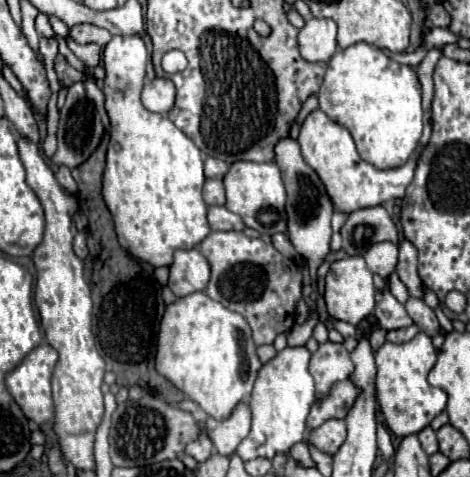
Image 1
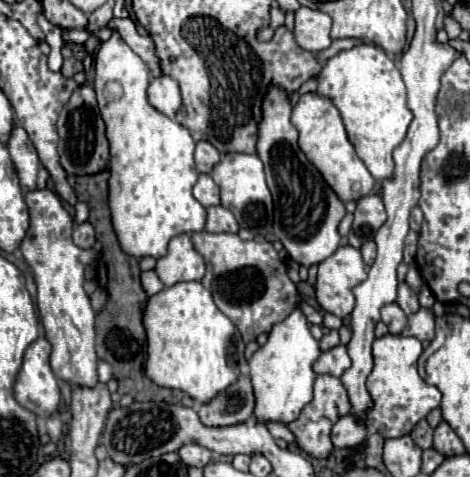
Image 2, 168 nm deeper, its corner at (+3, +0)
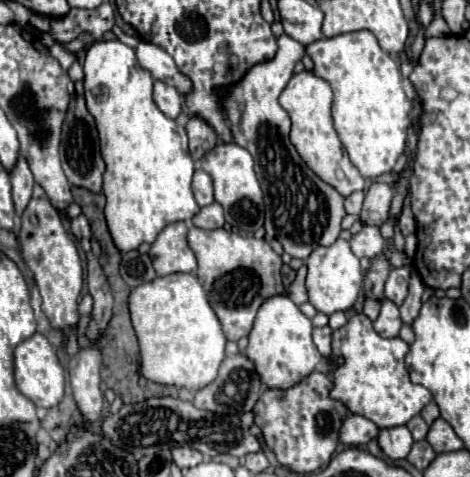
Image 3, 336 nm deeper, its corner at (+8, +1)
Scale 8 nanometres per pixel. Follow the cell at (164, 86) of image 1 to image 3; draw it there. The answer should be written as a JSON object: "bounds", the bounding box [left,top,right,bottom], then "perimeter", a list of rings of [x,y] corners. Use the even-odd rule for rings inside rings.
{"bounds":[154,80,182,118],"perimeter":[[[160,80],[154,82],[154,102],[156,106],[168,116],[168,118],[176,118],[180,114],[180,106],[182,106],[182,98],[180,92],[174,86],[168,86]]]}

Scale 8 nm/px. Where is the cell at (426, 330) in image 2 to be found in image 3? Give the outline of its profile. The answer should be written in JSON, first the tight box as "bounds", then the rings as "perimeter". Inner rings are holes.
{"bounds":[400,270,424,326],"perimeter":[[[412,270],[412,276],[410,276],[410,292],[408,292],[408,298],[404,300],[404,304],[400,306],[400,316],[402,316],[402,322],[412,326],[412,322],[418,318],[420,314],[420,306],[422,306],[422,292],[424,292],[424,284],[418,276],[416,270]]]}

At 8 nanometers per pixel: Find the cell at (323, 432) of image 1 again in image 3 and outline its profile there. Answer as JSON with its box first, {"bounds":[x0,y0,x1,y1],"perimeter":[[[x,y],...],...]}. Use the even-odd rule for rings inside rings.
{"bounds":[340,414,378,446],"perimeter":[[[350,414],[340,426],[340,442],[346,446],[366,446],[370,440],[378,436],[378,428],[364,416]]]}

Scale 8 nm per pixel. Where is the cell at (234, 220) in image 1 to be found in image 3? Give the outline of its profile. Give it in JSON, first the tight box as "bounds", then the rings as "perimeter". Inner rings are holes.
{"bounds":[192,202,224,230],"perimeter":[[[218,202],[200,208],[200,212],[192,218],[192,224],[202,228],[202,230],[216,230],[224,226],[224,214],[222,214],[222,206]]]}

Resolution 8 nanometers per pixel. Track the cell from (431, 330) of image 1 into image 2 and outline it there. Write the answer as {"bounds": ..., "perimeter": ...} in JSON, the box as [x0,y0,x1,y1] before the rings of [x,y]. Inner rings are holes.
{"bounds":[397,281,419,315],"perimeter":[[[403,281],[397,287],[397,305],[409,315],[413,311],[419,311],[419,301],[417,301],[417,293]]]}

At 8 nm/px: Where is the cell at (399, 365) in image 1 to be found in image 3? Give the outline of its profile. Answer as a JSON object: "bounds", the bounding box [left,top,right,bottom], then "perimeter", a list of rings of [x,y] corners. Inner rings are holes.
{"bounds":[332,316,432,428],"perimeter":[[[352,316],[348,324],[332,334],[332,356],[344,358],[344,364],[334,370],[334,388],[332,398],[344,402],[352,414],[360,414],[376,426],[392,428],[404,426],[410,418],[422,412],[426,404],[430,404],[432,392],[420,384],[412,384],[408,376],[408,368],[404,364],[404,356],[410,346],[402,338],[382,338],[376,334],[372,322],[364,316]]]}

